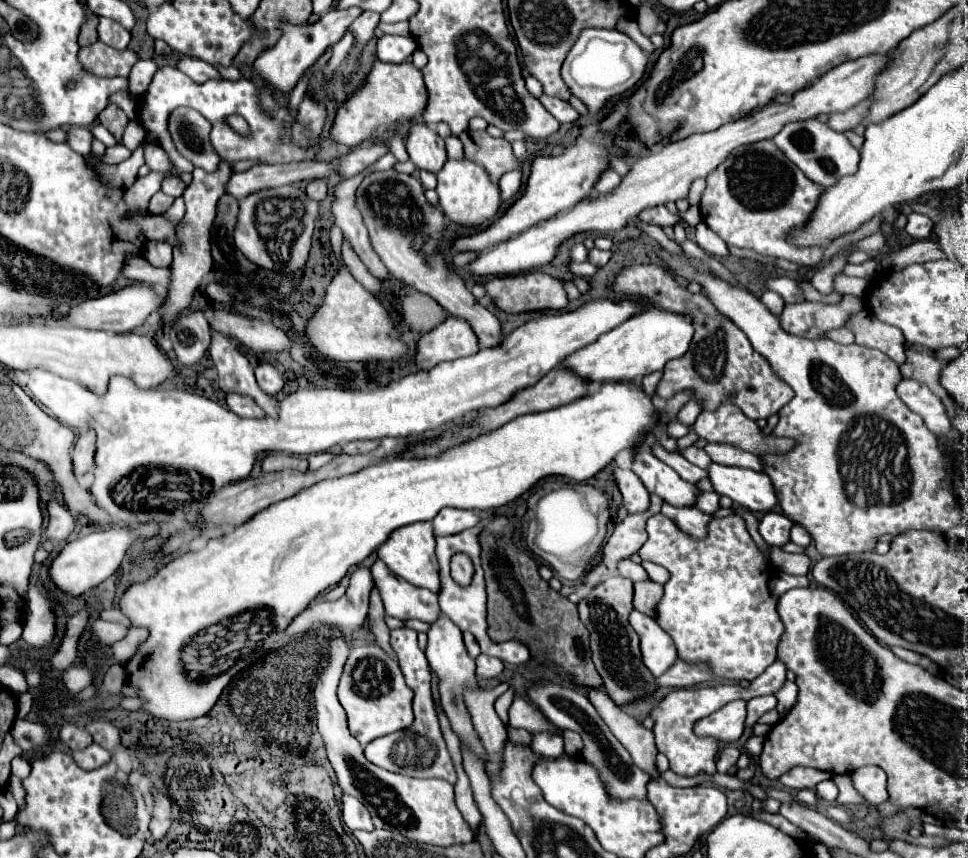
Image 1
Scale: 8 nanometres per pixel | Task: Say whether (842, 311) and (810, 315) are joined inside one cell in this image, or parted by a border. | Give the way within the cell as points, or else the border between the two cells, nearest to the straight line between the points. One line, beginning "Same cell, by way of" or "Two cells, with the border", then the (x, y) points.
Same cell, by way of (810, 314)

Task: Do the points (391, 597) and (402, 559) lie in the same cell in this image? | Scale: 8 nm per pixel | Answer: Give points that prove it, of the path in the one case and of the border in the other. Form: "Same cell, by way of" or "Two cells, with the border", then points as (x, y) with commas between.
Two cells, with the border (379, 558), (396, 575), (405, 579), (408, 583), (416, 587), (429, 589), (432, 593), (438, 594)

